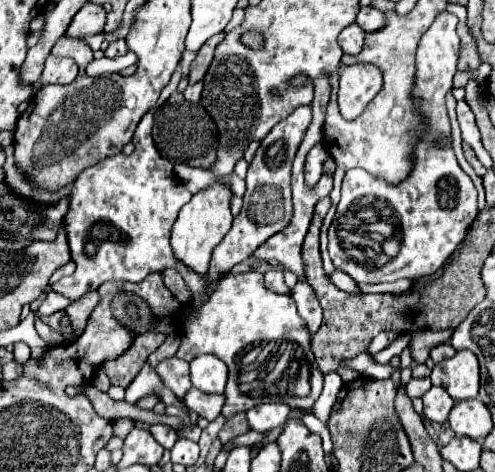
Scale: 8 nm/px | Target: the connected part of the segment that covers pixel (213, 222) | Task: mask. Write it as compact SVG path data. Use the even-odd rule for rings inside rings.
M221 183L211 185L205 191L199 191L197 195L193 195L193 199L187 205L183 205L183 209L179 211L179 217L173 225L171 249L173 249L175 259L179 259L179 263L183 263L185 267L191 267L191 271L195 271L199 275L207 273L209 259L211 259L215 245L219 245L219 241L231 229L233 215L229 211L229 197L231 197L229 187L225 187Z

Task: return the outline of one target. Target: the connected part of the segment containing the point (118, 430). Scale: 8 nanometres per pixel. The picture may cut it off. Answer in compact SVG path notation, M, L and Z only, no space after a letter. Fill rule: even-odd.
M121 417L121 419L113 421L113 433L115 433L115 437L119 437L119 439L125 439L131 429L133 429L133 421L131 421L131 419Z

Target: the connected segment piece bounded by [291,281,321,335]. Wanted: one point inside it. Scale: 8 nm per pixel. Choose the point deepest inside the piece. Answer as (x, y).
(307, 303)

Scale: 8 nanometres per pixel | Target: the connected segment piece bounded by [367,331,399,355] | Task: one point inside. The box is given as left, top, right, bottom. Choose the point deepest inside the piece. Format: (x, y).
(383, 339)

